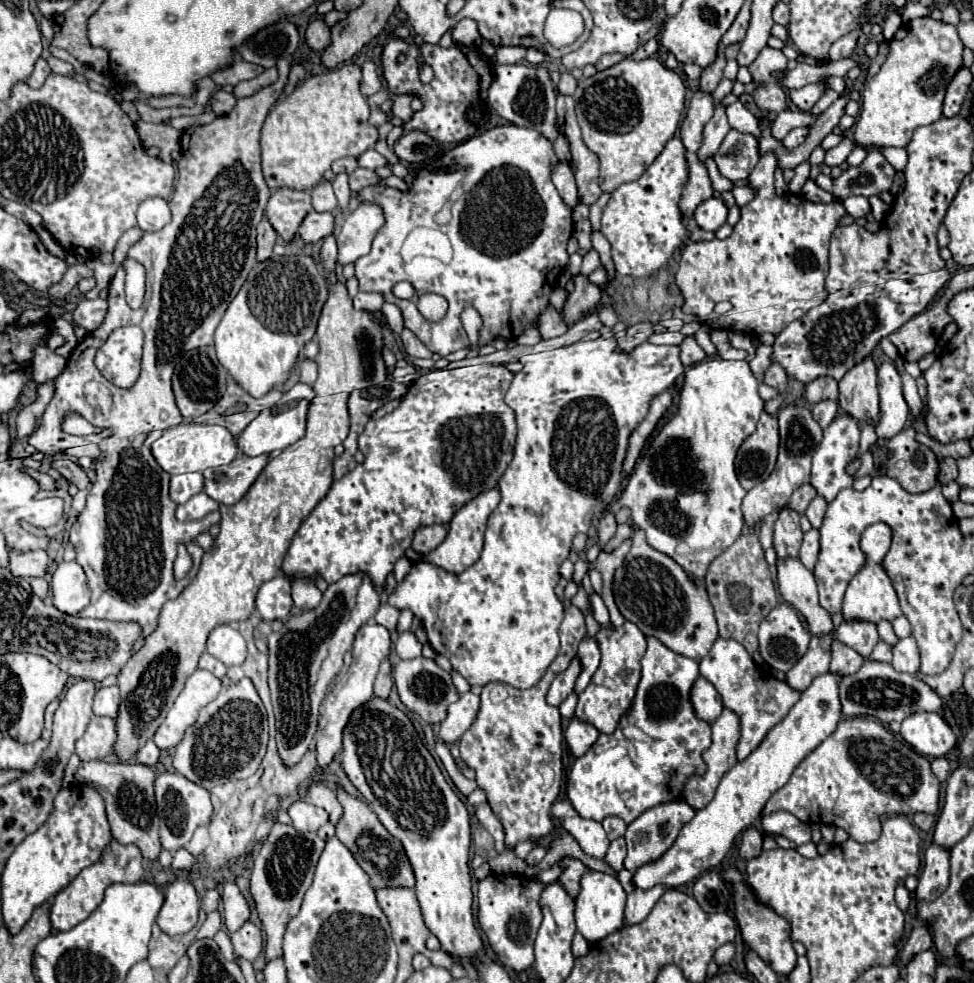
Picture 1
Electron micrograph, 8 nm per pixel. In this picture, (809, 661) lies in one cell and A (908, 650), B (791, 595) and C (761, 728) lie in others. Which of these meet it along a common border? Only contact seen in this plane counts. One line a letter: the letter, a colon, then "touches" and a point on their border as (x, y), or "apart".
A: apart
B: touches (823, 634)
C: touches (792, 687)

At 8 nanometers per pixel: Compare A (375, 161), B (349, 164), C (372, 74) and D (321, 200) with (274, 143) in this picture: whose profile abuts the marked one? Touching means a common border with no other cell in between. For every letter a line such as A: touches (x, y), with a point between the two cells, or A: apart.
A: touches (364, 151)
B: touches (341, 158)
C: touches (360, 83)
D: touches (316, 185)

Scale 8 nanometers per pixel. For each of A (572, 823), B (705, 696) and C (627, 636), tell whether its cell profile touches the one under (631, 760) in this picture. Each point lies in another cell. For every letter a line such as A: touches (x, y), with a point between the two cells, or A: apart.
A: touches (578, 813)
B: touches (694, 707)
C: touches (634, 693)

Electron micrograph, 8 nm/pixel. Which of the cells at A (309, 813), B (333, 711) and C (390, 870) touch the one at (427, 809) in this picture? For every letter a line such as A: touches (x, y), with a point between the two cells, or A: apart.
A: apart
B: touches (349, 720)
C: touches (392, 836)

